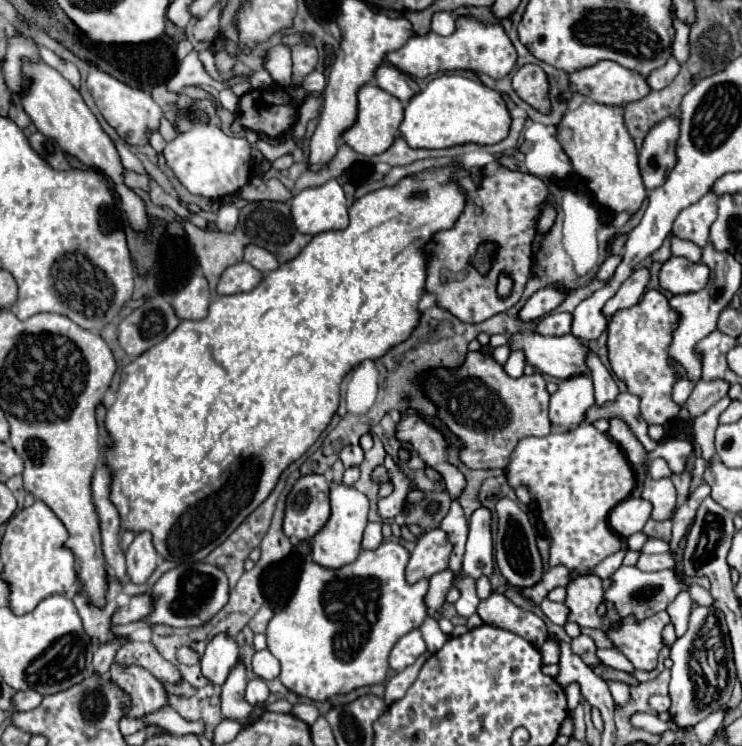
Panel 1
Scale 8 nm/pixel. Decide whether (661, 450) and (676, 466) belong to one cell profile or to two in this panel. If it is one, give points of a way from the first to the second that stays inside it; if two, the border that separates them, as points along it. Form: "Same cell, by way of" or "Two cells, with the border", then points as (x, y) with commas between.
Same cell, by way of (676, 465)

